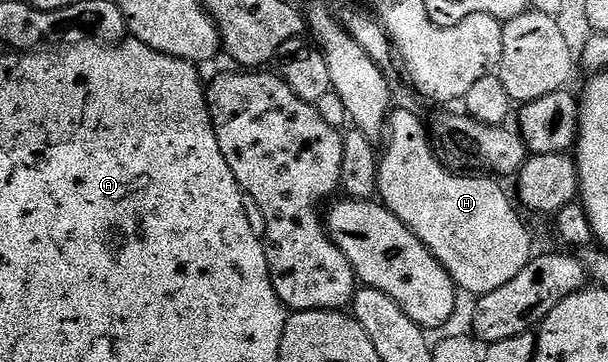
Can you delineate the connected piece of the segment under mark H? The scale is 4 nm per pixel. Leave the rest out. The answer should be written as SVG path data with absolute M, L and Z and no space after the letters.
M399 108L392 109L391 116L387 119L387 129L385 131L385 143L386 142L387 151L385 149L382 151L379 160L378 197L381 199L382 205L386 206L388 210L392 210L397 216L397 220L401 220L401 224L405 224L409 227L417 236L417 240L421 240L421 244L425 244L425 248L429 248L431 255L442 264L445 268L445 272L449 272L449 276L462 293L482 296L489 292L497 292L497 288L509 284L509 280L513 280L517 276L517 272L521 272L526 268L527 263L530 262L533 257L533 251L531 251L531 234L527 231L526 224L519 219L520 211L517 209L512 195L510 198L497 183L490 182L487 178L462 178L459 174L450 174L450 172L442 166L444 163L441 161L440 155L436 151L432 139L429 137L429 130L425 125L425 122L423 126L422 120L411 110L399 110Z

